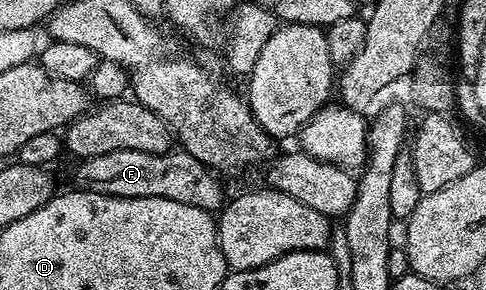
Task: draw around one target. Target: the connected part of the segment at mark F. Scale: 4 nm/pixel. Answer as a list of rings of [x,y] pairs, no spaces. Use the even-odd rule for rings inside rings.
[[[176,149],[162,155],[150,155],[144,151],[116,151],[81,160],[74,171],[77,188],[84,188],[91,193],[110,194],[118,198],[166,198],[178,203],[200,207],[202,210],[217,212],[225,206],[226,194],[221,181],[206,165],[195,156],[188,155],[183,149]]]

